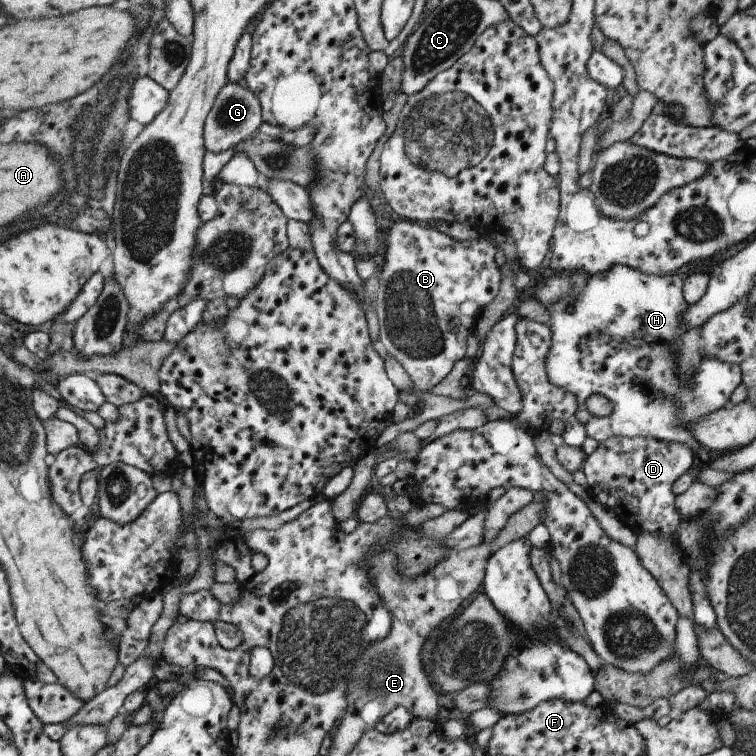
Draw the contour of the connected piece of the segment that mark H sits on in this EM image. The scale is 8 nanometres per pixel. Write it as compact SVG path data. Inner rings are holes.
M616 265L607 271L589 275L574 295L564 295L546 308L550 331L550 346L544 356L543 366L546 380L552 386L574 396L576 410L572 419L579 422L585 435L598 444L612 437L650 437L657 441L683 444L694 453L700 445L687 425L693 425L697 418L728 404L731 393L740 383L738 365L701 356L688 380L684 383L680 381L678 352L672 347L672 343L688 330L684 323L684 313L689 305L685 303L682 294L682 280L681 273L647 275L624 265ZM567 306L571 306L573 310L567 312ZM642 357L650 361L645 370L637 368L637 361ZM591 394L602 395L612 405L612 412L608 416L595 417L587 413L585 400Z

